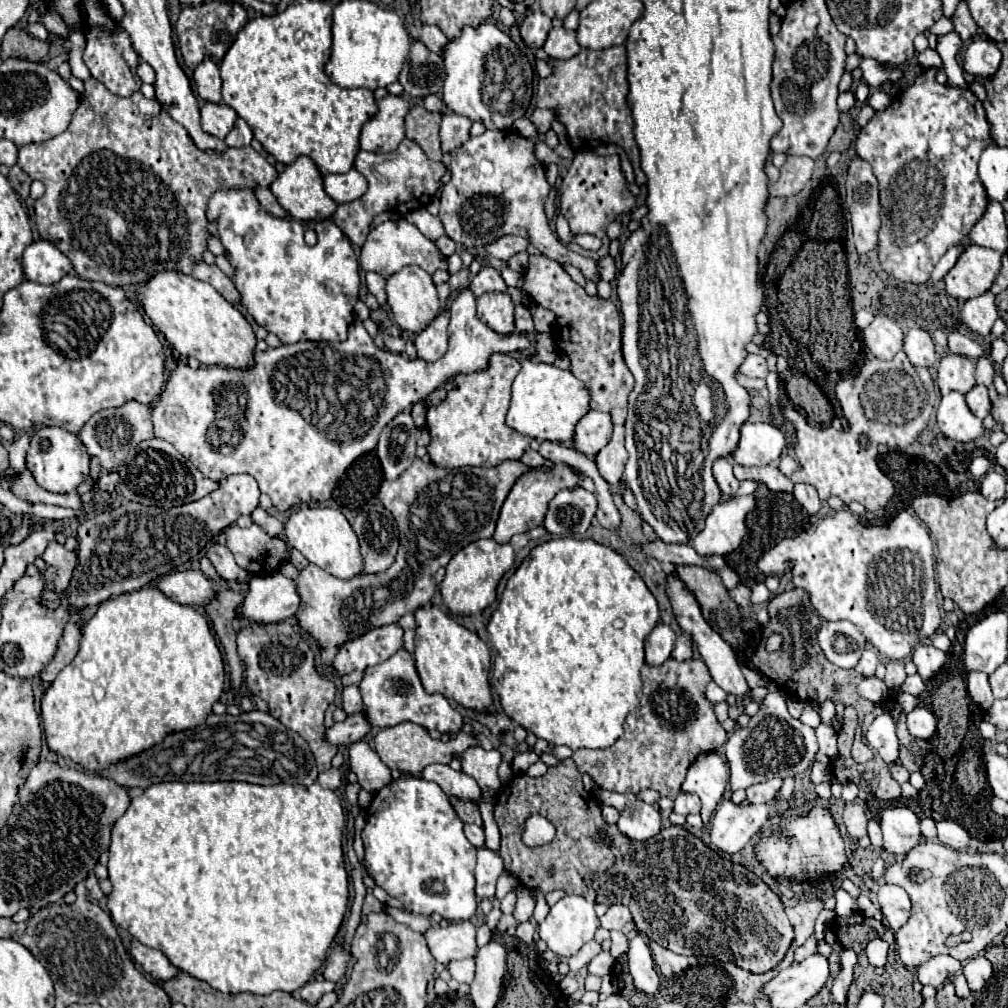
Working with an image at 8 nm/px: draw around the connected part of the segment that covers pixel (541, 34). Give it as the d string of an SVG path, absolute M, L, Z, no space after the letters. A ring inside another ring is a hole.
M538 8L531 10L526 15L526 19L520 25L520 35L528 47L542 47L548 31L552 29L552 19L546 17Z

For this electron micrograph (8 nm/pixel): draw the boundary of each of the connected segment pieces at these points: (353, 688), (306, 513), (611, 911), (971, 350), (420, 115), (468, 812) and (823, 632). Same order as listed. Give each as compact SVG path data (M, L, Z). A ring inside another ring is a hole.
M346 685L346 687L348 687L348 691L342 693L342 707L350 715L350 713L356 713L362 709L362 695L358 691L358 685Z
M300 505L286 519L284 533L292 549L298 549L312 565L318 565L320 569L328 571L338 579L352 579L362 571L358 537L338 509L322 505Z
M614 903L608 907L606 915L600 919L602 921L602 927L608 929L608 931L622 931L622 927L630 921L630 911L626 905L622 903Z
M952 331L948 335L948 347L956 355L966 355L966 357L972 357L972 359L980 359L984 355L984 347L980 343L972 341L972 339L956 333L956 331Z
M422 105L412 107L406 117L406 137L414 139L422 147L422 151L434 161L442 159L438 137L440 119L442 119L440 113L428 113Z
M450 799L450 803L452 803L456 815L458 815L464 823L470 823L470 821L472 821L472 823L476 823L476 825L482 825L480 811L478 811L478 807L476 807L474 803L462 803L462 801L458 801L458 799Z
M850 621L822 623L816 639L826 659L842 669L852 669L866 647L864 635Z

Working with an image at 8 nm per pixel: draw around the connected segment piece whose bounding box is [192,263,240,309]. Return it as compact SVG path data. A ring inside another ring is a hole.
M196 263L194 271L192 271L192 277L194 279L200 279L200 281L206 281L210 283L228 303L232 303L234 307L240 309L240 295L234 287L234 283L216 267L216 265L208 265L208 263Z

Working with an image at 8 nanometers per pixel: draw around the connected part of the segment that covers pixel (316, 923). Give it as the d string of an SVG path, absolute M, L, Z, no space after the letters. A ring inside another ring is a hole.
M156 783L150 785L140 797L132 799L126 813L112 827L112 841L108 849L108 873L112 881L112 893L106 897L106 907L112 921L128 931L134 939L146 947L162 951L170 963L184 973L208 983L212 989L222 993L254 993L270 995L272 991L292 993L304 987L310 977L322 967L326 953L340 929L344 913L348 909L348 875L342 850L343 829L346 825L344 811L338 795L314 783L310 787L294 785L252 785L252 783Z

